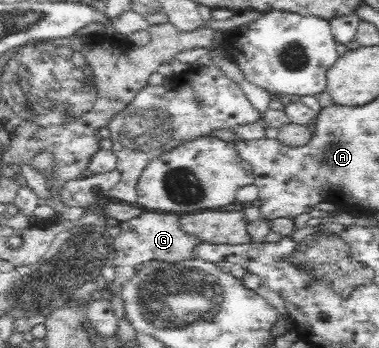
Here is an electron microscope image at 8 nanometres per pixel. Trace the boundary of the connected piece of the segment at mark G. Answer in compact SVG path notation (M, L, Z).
M145 212L131 220L120 222L120 234L114 238L114 263L113 266L131 266L138 268L147 262L161 261L168 264L183 260L197 260L195 247L203 243L200 238L187 234L180 225L180 214L157 214Z

